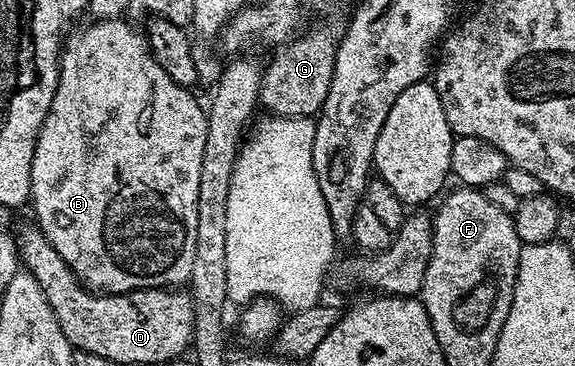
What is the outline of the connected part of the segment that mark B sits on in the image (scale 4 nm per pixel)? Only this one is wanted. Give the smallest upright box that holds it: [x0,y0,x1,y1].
[31,18,208,295]

